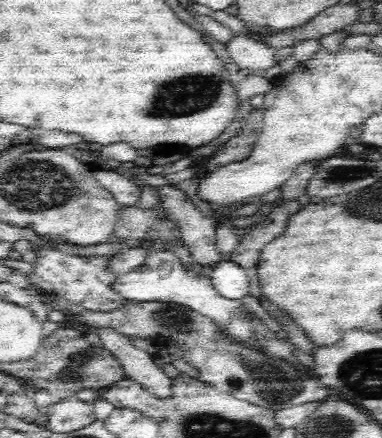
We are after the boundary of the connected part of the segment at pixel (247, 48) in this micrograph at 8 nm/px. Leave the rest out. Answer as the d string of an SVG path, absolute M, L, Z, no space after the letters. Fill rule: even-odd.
M236 35L219 51L225 60L234 62L240 68L270 70L278 64L276 50L255 40L251 35Z

